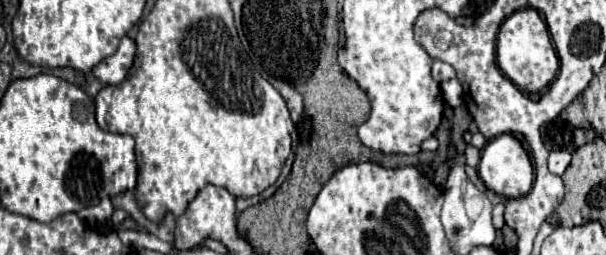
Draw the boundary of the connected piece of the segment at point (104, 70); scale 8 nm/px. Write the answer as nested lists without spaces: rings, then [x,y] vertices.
[[[123,37],[119,43],[119,49],[111,57],[103,59],[99,65],[93,67],[93,75],[105,85],[121,83],[133,65],[133,57],[135,57],[135,41],[129,37]]]

